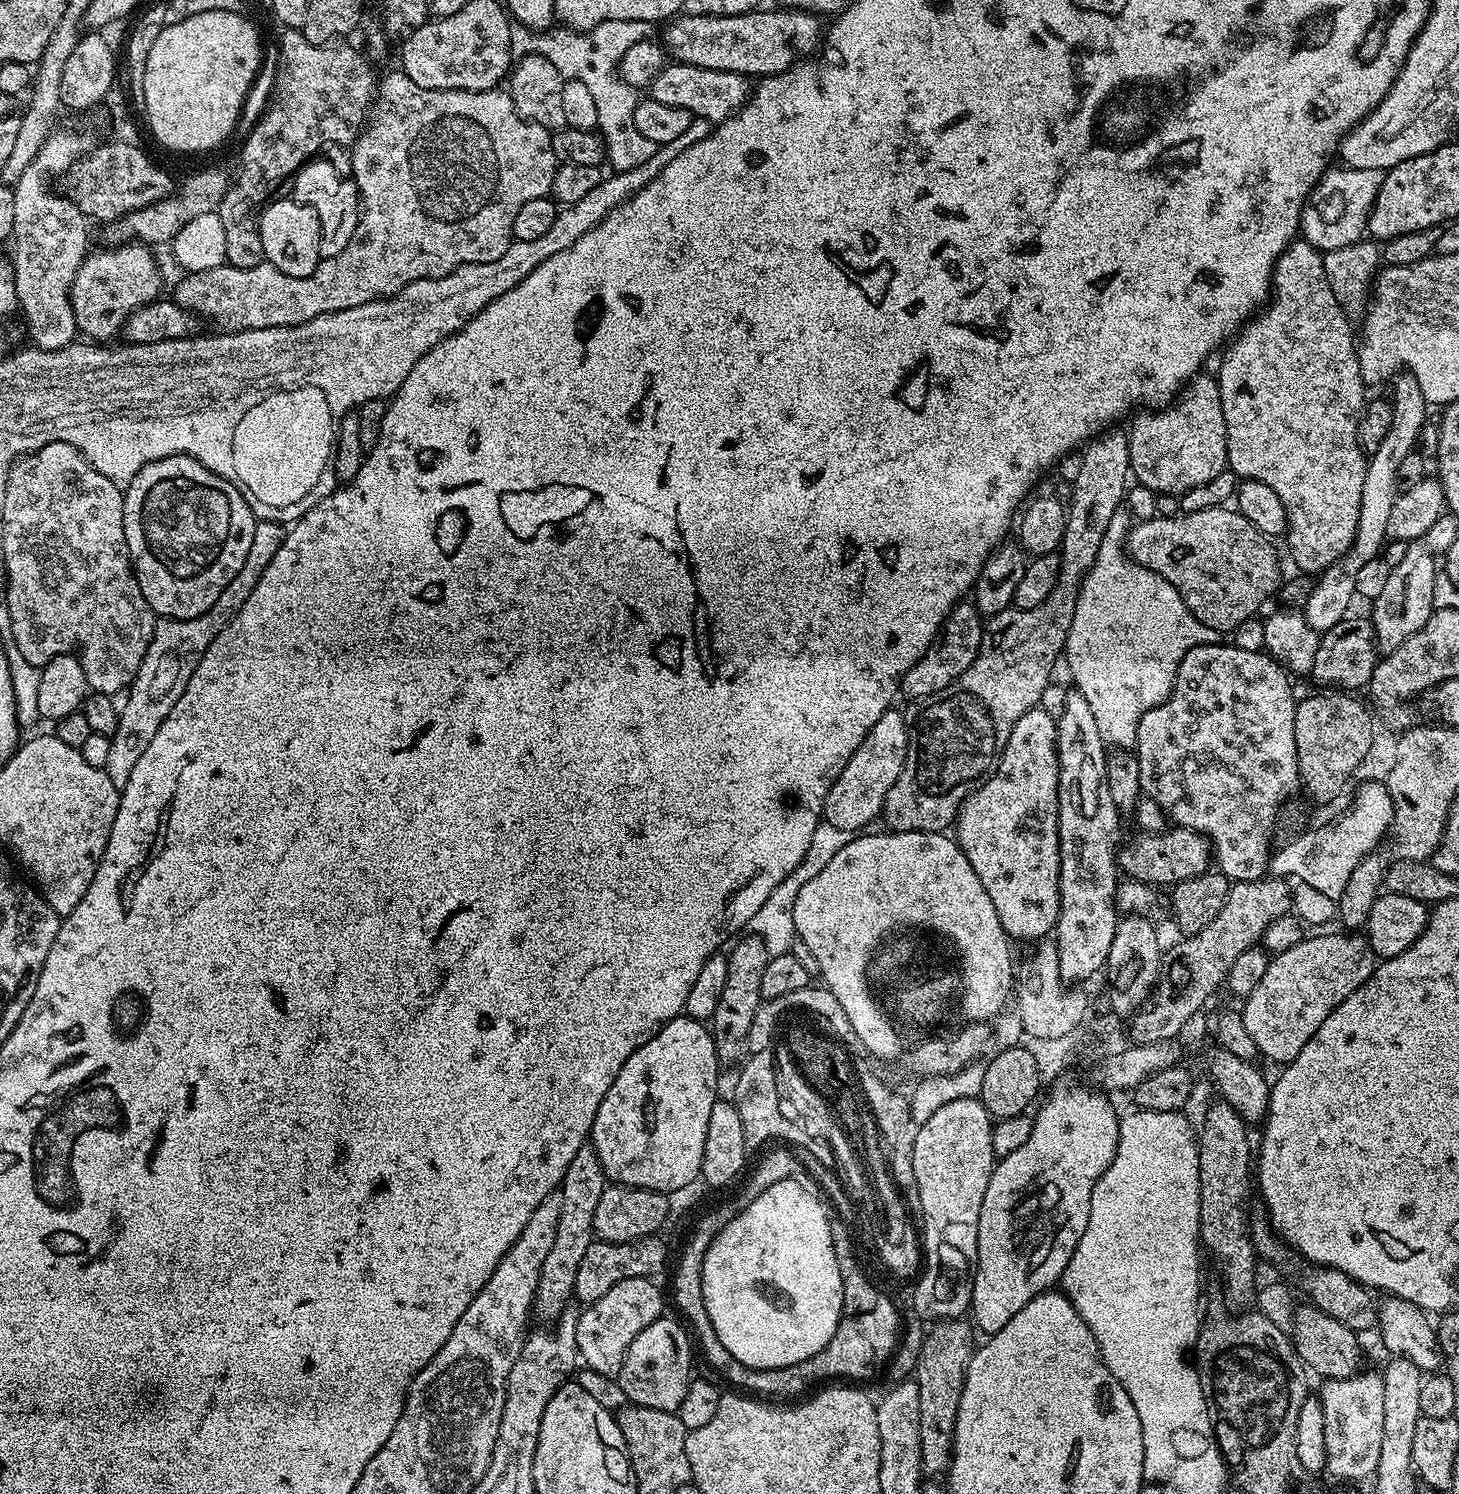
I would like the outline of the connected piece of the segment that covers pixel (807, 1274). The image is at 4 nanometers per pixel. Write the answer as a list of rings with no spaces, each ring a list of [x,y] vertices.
[[[781,1182],[770,1186],[762,1194],[758,1194],[749,1199],[748,1208],[740,1212],[740,1216],[733,1215],[729,1223],[724,1225],[724,1229],[716,1235],[716,1238],[710,1242],[710,1246],[704,1255],[702,1262],[702,1294],[704,1295],[704,1305],[710,1314],[710,1322],[718,1334],[718,1342],[738,1358],[747,1368],[781,1368],[790,1366],[797,1360],[805,1360],[818,1350],[826,1346],[829,1336],[834,1334],[838,1323],[838,1314],[844,1312],[844,1303],[842,1302],[842,1274],[836,1267],[836,1251],[830,1239],[830,1215],[827,1207],[820,1208],[816,1200],[804,1188],[800,1182]]]

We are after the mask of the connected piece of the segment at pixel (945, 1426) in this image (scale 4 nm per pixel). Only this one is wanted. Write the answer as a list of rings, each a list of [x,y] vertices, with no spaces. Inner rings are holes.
[[[967,1319],[942,1320],[924,1340],[920,1357],[916,1360],[914,1379],[920,1399],[920,1462],[929,1477],[943,1477],[952,1464],[952,1435],[958,1418],[958,1406],[962,1402],[964,1379],[968,1363],[972,1361],[974,1328]]]

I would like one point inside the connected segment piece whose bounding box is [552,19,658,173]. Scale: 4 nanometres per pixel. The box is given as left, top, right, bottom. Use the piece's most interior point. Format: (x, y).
(593, 58)

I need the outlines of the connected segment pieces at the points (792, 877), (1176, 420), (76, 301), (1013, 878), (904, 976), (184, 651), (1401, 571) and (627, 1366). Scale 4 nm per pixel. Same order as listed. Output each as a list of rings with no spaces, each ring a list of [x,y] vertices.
[[[821,822],[810,838],[810,850],[806,850],[806,858],[802,858],[802,862],[798,862],[798,866],[794,866],[794,870],[790,870],[790,874],[774,888],[774,894],[770,894],[770,898],[766,898],[766,902],[762,902],[758,914],[754,914],[754,918],[750,918],[747,931],[751,935],[762,938],[762,942],[766,942],[769,957],[791,952],[792,943],[797,936],[794,926],[794,898],[798,894],[798,890],[802,890],[802,886],[806,886],[806,882],[810,882],[810,878],[818,878],[818,873],[828,865],[830,858],[834,858],[834,854],[838,850],[842,850],[842,846],[846,846],[853,838],[854,834],[850,830],[841,830],[838,826],[830,826],[826,822]]]
[[[1197,375],[1171,406],[1153,411],[1156,412],[1153,416],[1144,416],[1133,428],[1127,429],[1131,475],[1136,475],[1135,483],[1154,490],[1161,497],[1179,498],[1194,490],[1194,486],[1218,478],[1228,468],[1220,386],[1213,377],[1211,380],[1204,375]]]
[[[120,242],[115,246],[117,248],[104,248],[101,252],[89,251],[72,283],[72,309],[77,329],[96,342],[108,342],[115,332],[117,335],[123,329],[129,314],[161,295],[160,268],[152,257],[153,249],[139,242]]]
[[[1040,707],[1024,712],[1018,722],[1014,722],[1014,730],[1010,730],[1010,738],[1000,749],[1000,755],[996,767],[990,775],[975,790],[968,793],[968,797],[960,803],[959,811],[954,819],[954,839],[960,845],[970,866],[974,868],[974,874],[978,874],[978,882],[986,888],[986,894],[990,894],[990,902],[994,902],[994,910],[998,910],[998,918],[1004,927],[1004,933],[1013,941],[1036,940],[1040,942],[1055,929],[1056,919],[1060,913],[1060,839],[1058,838],[1058,750],[1056,749],[1056,722],[1057,717],[1046,714],[1046,710]]]
[[[892,924],[892,928],[884,928],[880,936],[876,936],[876,944],[868,948],[868,960],[864,960],[864,992],[868,992],[868,1000],[876,1004],[876,1012],[888,1020],[888,1029],[896,1036],[896,1052],[900,1052],[900,1044],[908,1044],[912,1036],[920,1036],[924,1028],[936,1028],[940,1020],[974,1020],[977,1024],[985,1023],[980,1016],[968,1016],[964,1008],[964,948],[948,936],[948,932],[940,932],[940,928],[932,928],[932,924]]]
[[[260,520],[254,526],[254,538],[250,542],[250,550],[246,553],[246,562],[242,570],[234,574],[234,578],[226,586],[226,590],[218,594],[218,602],[214,602],[210,610],[198,614],[198,618],[189,620],[157,619],[152,641],[146,650],[146,658],[142,658],[142,666],[138,666],[138,674],[132,679],[128,688],[130,703],[126,706],[126,710],[120,712],[120,721],[110,738],[110,755],[104,772],[119,790],[126,786],[126,781],[130,778],[130,770],[134,770],[146,746],[150,746],[158,726],[162,726],[170,710],[174,710],[174,702],[182,698],[192,672],[203,658],[210,642],[214,642],[214,638],[218,638],[220,631],[235,618],[238,610],[246,602],[246,598],[250,598],[254,586],[262,578],[266,566],[274,562],[274,554],[278,554],[278,550],[284,545],[285,531],[283,523]]]
[[[1423,540],[1409,541],[1406,557],[1393,565],[1385,587],[1370,606],[1374,642],[1381,653],[1387,654],[1397,649],[1406,638],[1417,633],[1432,616],[1434,582],[1437,575],[1438,562],[1428,545]]]
[[[668,1319],[650,1322],[650,1326],[646,1326],[646,1330],[642,1330],[642,1334],[634,1338],[634,1342],[630,1342],[630,1350],[626,1350],[618,1383],[631,1403],[650,1406],[654,1410],[676,1412],[682,1398],[686,1398],[688,1381],[693,1375],[693,1341],[690,1339],[689,1329],[679,1319]]]

